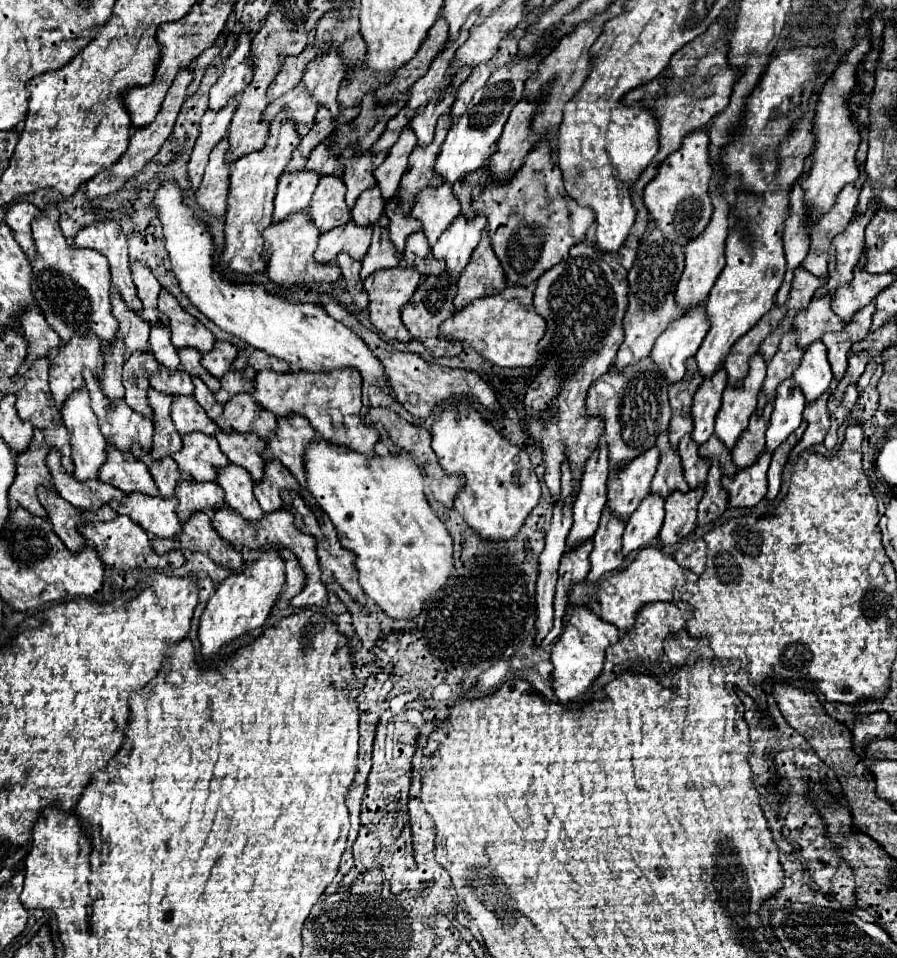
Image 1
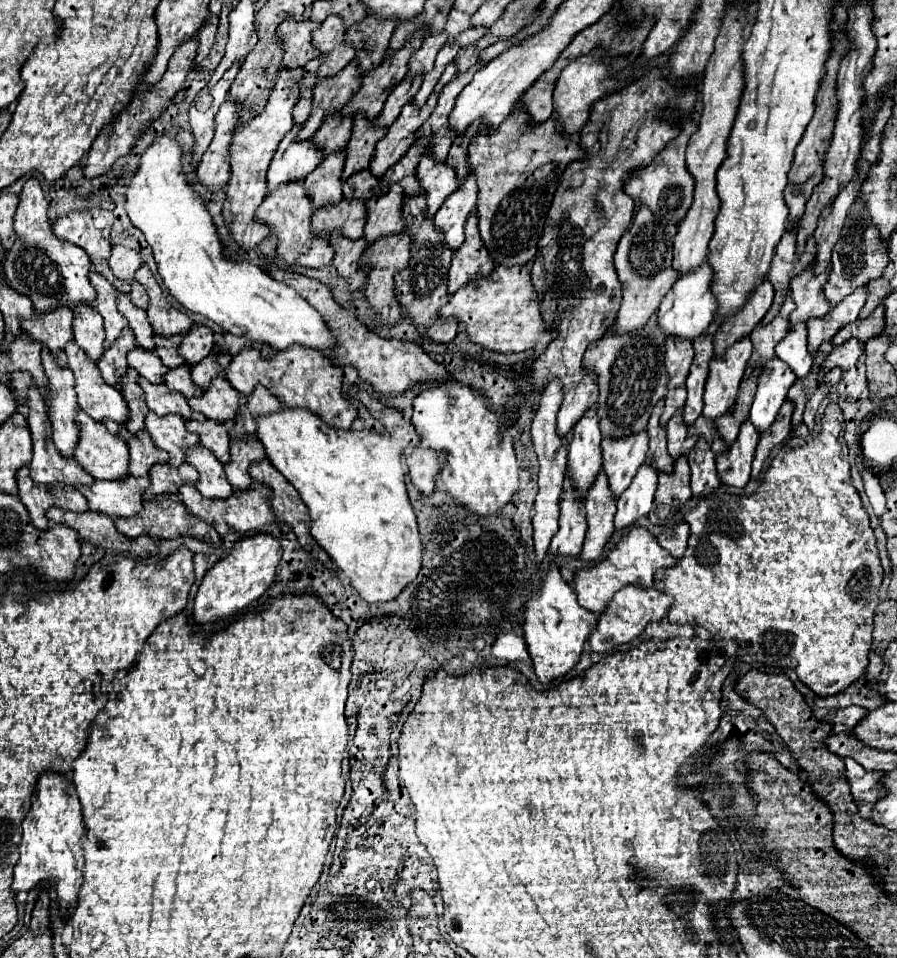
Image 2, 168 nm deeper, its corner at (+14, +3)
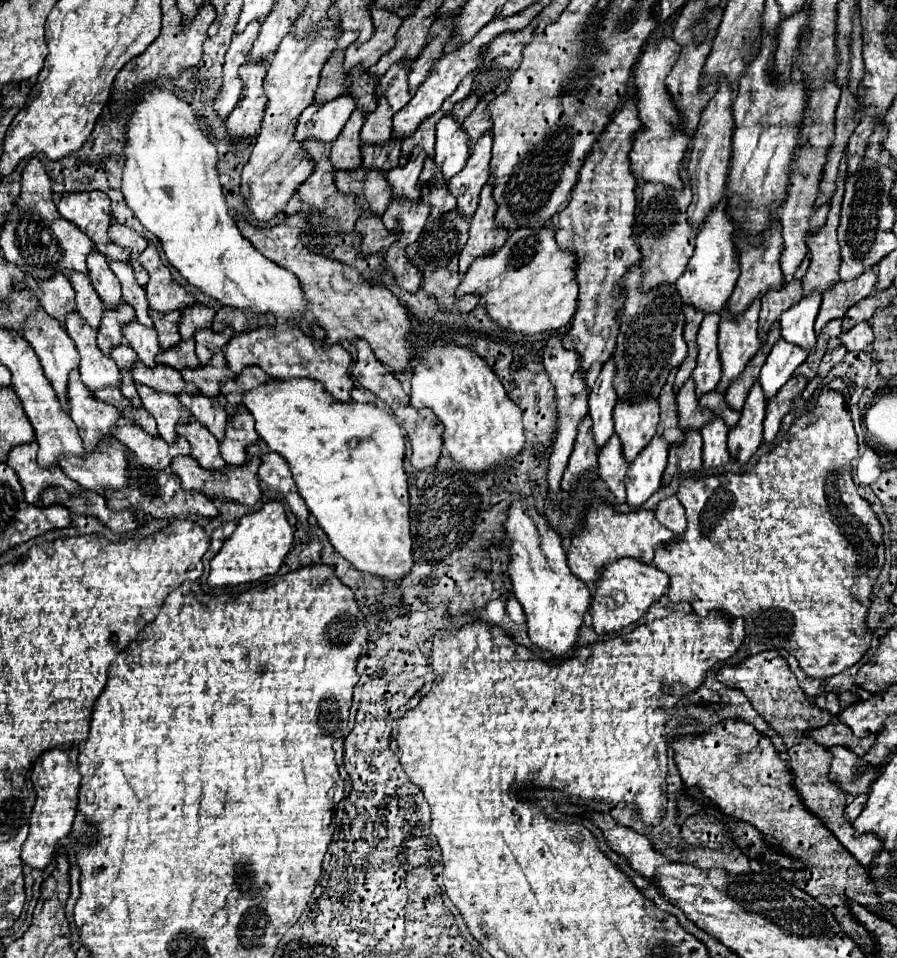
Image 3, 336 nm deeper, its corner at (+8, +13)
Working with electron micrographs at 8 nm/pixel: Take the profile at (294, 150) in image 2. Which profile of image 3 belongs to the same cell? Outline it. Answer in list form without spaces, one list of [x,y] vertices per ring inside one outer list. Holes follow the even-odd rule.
[[[340,95],[328,103],[310,105],[298,119],[294,141],[302,143],[306,139],[316,139],[320,143],[336,141],[338,133],[350,119],[354,111],[354,99],[350,95]]]

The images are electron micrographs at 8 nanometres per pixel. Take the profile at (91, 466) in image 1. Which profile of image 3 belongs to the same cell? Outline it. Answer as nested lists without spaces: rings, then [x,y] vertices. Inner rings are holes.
[[[38,309],[32,317],[28,317],[26,325],[24,325],[24,339],[32,345],[32,349],[36,351],[42,367],[44,367],[44,375],[46,379],[52,383],[56,397],[62,405],[64,411],[70,411],[70,401],[68,401],[68,375],[72,369],[76,369],[80,365],[80,355],[78,349],[74,345],[74,341],[68,337],[66,329],[52,317],[48,317],[48,313],[44,313],[44,309]]]

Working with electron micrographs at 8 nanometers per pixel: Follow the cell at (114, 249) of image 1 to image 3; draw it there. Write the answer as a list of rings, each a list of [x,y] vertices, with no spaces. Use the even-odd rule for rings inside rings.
[[[86,191],[64,195],[58,203],[58,211],[64,219],[68,219],[82,233],[86,233],[92,239],[94,247],[106,259],[118,259],[124,263],[130,261],[128,249],[114,245],[108,237],[108,227],[112,225],[112,211],[106,193]]]

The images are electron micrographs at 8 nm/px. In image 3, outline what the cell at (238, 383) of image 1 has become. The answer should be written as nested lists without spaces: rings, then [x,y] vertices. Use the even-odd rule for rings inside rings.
[[[224,327],[222,333],[215,333],[212,329],[198,329],[194,341],[200,365],[206,365],[212,359],[212,353],[222,350],[234,335],[231,327]]]

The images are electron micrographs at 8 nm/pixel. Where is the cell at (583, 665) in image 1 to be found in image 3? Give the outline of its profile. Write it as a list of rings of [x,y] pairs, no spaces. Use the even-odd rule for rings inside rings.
[[[534,499],[514,501],[508,511],[506,521],[510,543],[510,579],[516,591],[516,599],[520,601],[526,613],[526,629],[528,637],[540,649],[560,657],[568,653],[578,641],[580,627],[584,623],[584,615],[590,609],[592,595],[590,589],[580,581],[566,565],[566,553],[562,549],[560,535],[548,527],[546,519],[538,515]],[[540,553],[546,557],[546,563],[540,563]]]

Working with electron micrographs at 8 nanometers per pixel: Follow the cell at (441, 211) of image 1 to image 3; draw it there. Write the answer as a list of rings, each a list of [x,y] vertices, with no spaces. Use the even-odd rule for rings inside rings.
[[[450,115],[442,117],[436,125],[434,163],[442,171],[444,179],[450,181],[458,171],[462,171],[468,157],[470,157],[470,147],[462,125],[458,125]]]

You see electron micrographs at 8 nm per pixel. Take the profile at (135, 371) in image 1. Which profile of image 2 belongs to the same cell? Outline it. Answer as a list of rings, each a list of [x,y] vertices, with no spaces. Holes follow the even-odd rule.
[[[126,327],[120,337],[102,353],[100,361],[98,361],[98,369],[102,371],[102,377],[108,385],[118,389],[118,375],[122,375],[122,371],[128,369],[126,365],[126,353],[130,349],[134,349],[134,335],[130,331],[130,327]]]

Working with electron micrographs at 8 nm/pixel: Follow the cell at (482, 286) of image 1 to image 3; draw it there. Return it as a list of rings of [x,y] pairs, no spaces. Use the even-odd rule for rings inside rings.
[[[488,181],[480,193],[478,209],[470,223],[470,239],[460,253],[460,277],[466,273],[474,259],[492,255],[504,245],[508,233],[494,223],[494,213],[496,203],[492,199],[492,181]]]

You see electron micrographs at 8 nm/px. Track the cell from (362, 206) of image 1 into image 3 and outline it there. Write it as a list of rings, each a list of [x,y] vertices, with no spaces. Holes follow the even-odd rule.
[[[388,141],[386,145],[364,145],[362,167],[390,171],[400,163],[400,141]]]

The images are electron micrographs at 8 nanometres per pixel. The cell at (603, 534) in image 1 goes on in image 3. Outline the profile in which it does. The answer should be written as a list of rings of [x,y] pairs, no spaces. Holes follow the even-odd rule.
[[[616,435],[610,437],[610,441],[600,449],[598,453],[598,475],[600,481],[606,483],[608,491],[614,495],[614,503],[624,503],[626,493],[624,493],[624,475],[628,469],[628,463],[624,461],[620,439]]]

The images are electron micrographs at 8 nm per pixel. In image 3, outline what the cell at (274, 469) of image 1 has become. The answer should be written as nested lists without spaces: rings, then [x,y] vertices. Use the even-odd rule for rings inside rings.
[[[240,409],[236,417],[228,419],[226,437],[220,441],[222,459],[232,467],[246,465],[246,445],[256,443],[258,433],[254,429],[254,417],[248,409]]]

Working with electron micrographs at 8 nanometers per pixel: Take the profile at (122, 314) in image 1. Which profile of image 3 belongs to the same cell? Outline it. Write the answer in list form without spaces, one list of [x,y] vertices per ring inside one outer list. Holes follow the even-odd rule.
[[[96,249],[88,255],[88,271],[90,271],[90,281],[100,295],[102,303],[106,309],[118,309],[122,305],[122,295],[120,295],[120,283],[116,281],[116,275],[110,271],[108,261],[102,253]]]

